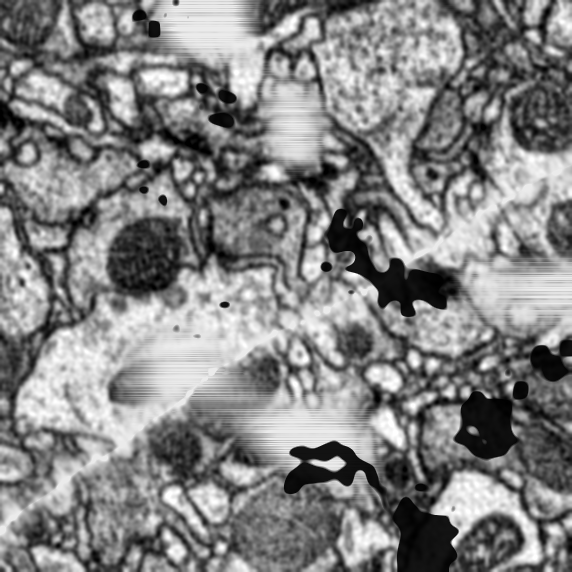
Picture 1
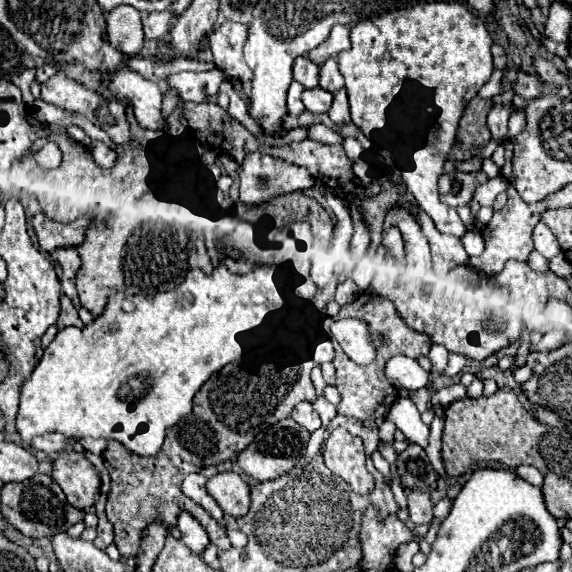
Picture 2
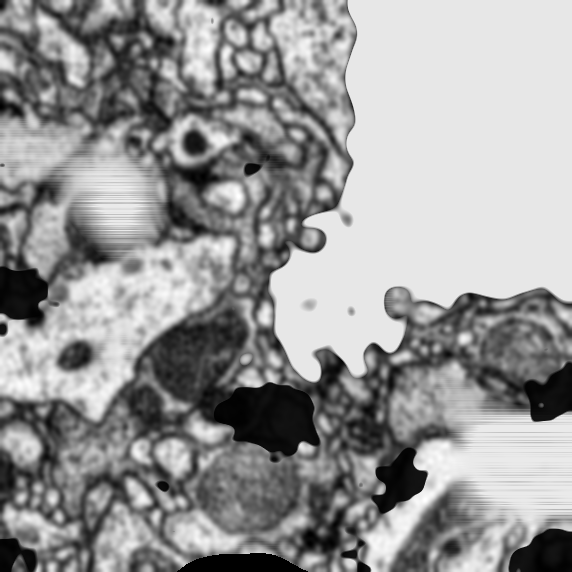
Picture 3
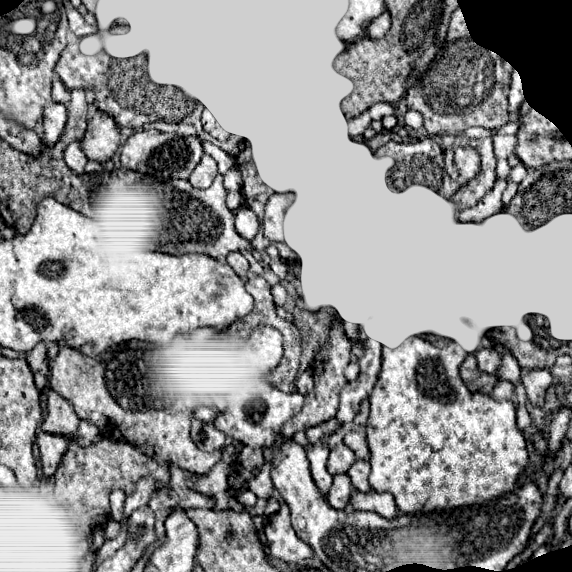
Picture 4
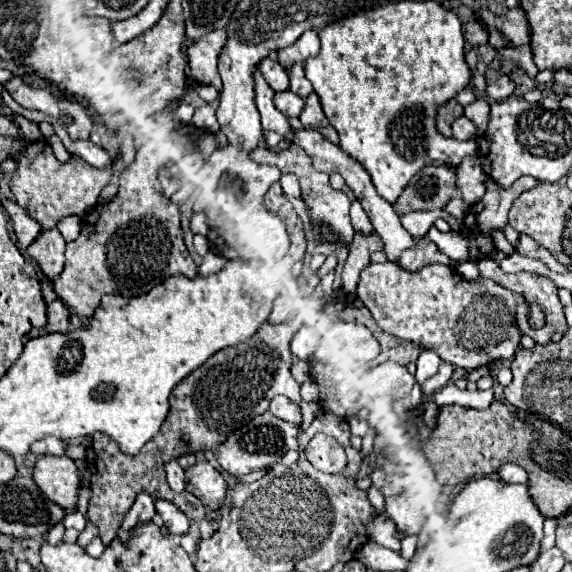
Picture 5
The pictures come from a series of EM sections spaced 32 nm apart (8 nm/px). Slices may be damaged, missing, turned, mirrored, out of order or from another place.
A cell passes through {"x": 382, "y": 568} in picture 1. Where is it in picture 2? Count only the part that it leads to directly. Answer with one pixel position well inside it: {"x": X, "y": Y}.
{"x": 402, "y": 559}

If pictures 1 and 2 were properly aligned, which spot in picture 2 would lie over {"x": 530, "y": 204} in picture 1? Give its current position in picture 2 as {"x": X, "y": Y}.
{"x": 571, "y": 208}

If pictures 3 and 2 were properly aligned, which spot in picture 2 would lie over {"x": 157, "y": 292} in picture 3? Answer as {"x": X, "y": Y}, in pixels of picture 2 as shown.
{"x": 211, "y": 326}

